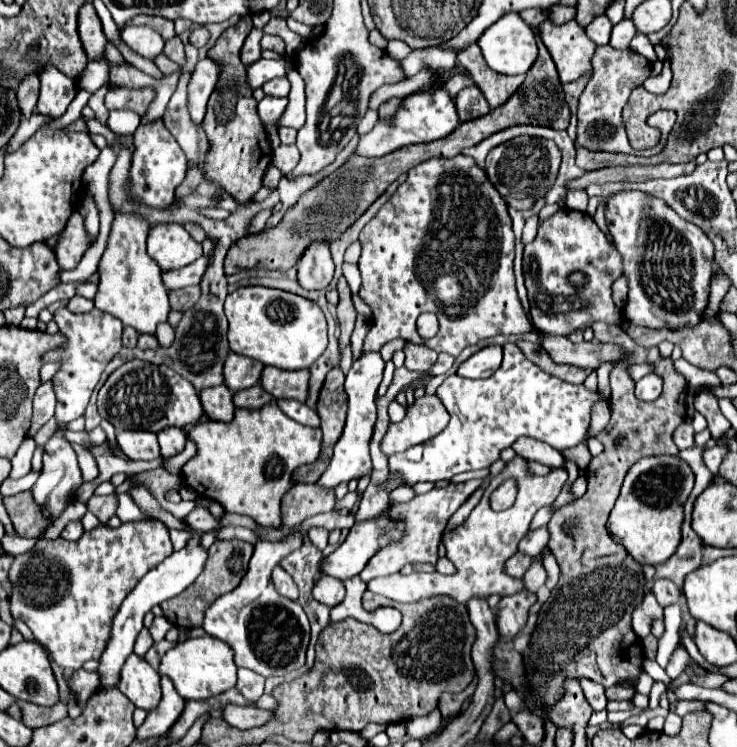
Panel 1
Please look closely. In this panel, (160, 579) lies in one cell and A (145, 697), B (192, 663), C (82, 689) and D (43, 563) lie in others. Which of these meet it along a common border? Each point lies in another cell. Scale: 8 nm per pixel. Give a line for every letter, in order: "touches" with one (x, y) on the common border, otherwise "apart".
A: touches (121, 668)
B: apart
C: touches (98, 680)
D: touches (127, 595)

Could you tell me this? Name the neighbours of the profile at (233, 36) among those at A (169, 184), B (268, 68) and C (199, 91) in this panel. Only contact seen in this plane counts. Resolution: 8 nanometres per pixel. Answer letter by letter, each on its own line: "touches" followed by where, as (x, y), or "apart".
A: touches (180, 183)
B: touches (246, 80)
C: touches (215, 86)

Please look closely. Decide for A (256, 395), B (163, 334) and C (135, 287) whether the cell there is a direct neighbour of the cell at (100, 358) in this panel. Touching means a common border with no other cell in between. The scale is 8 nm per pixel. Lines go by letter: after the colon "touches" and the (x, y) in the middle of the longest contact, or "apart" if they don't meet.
A: apart
B: apart
C: touches (111, 315)

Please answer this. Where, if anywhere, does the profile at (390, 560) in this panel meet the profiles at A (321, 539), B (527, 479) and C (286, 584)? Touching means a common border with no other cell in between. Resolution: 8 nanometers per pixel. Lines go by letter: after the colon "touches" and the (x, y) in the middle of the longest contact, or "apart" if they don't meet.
A: apart
B: touches (383, 575)
C: apart

